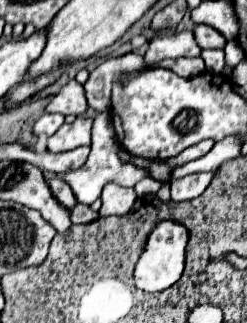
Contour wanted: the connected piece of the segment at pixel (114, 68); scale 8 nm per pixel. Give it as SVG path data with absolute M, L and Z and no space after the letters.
M128 52L118 58L108 58L102 62L94 72L90 72L88 82L84 84L86 98L90 108L96 112L110 112L110 94L112 94L112 82L118 74L140 70L144 66L144 58L136 52Z

